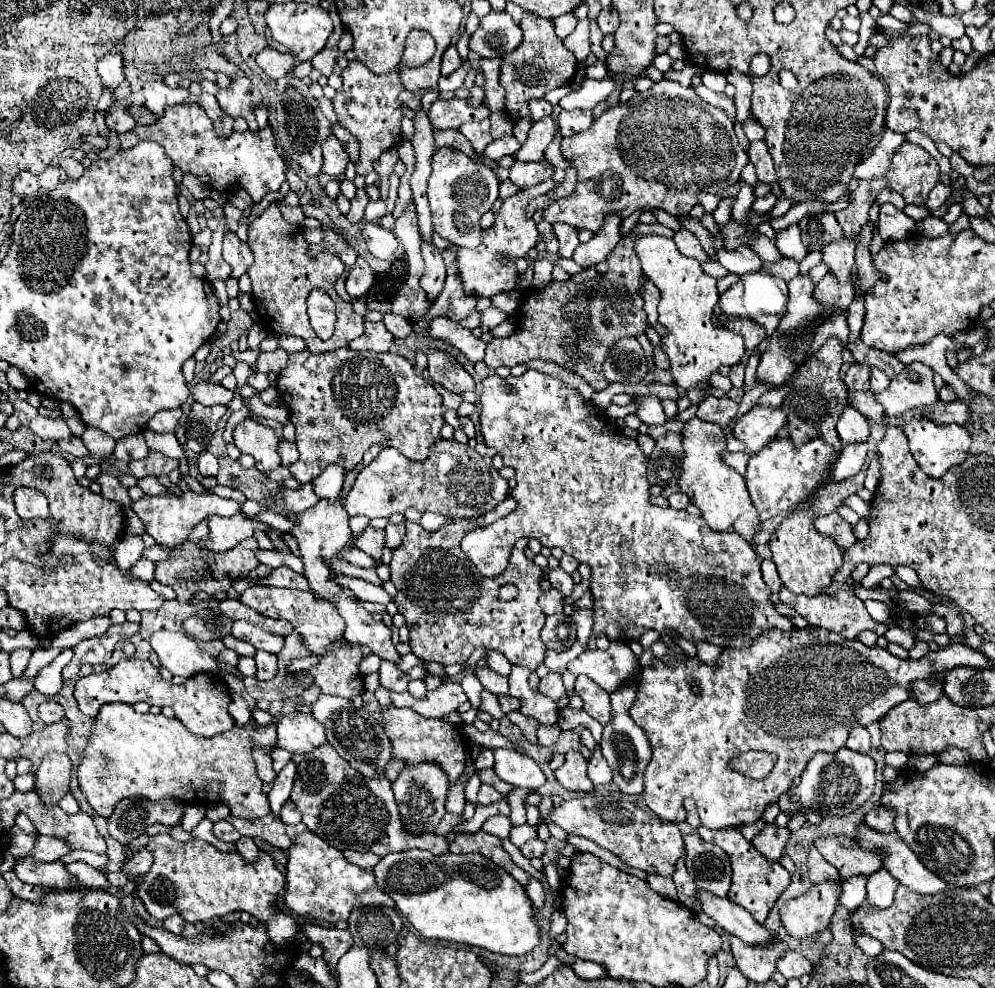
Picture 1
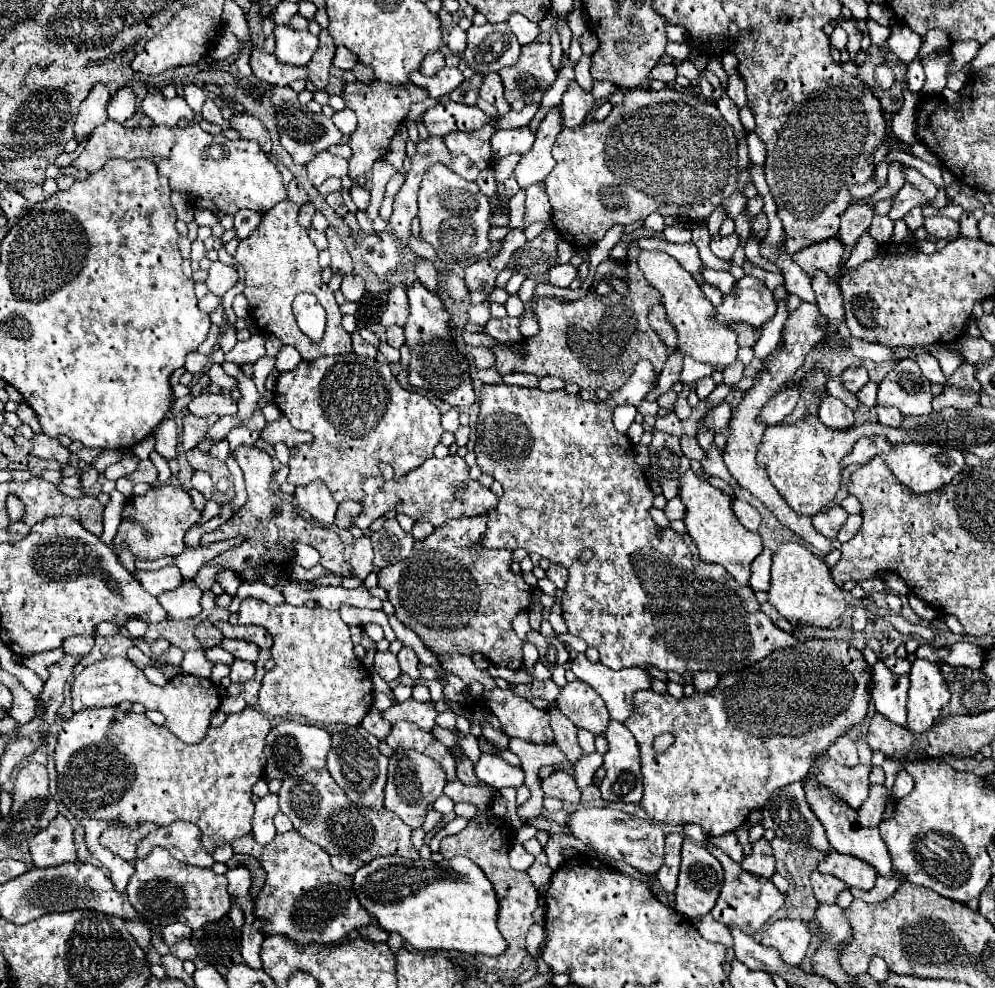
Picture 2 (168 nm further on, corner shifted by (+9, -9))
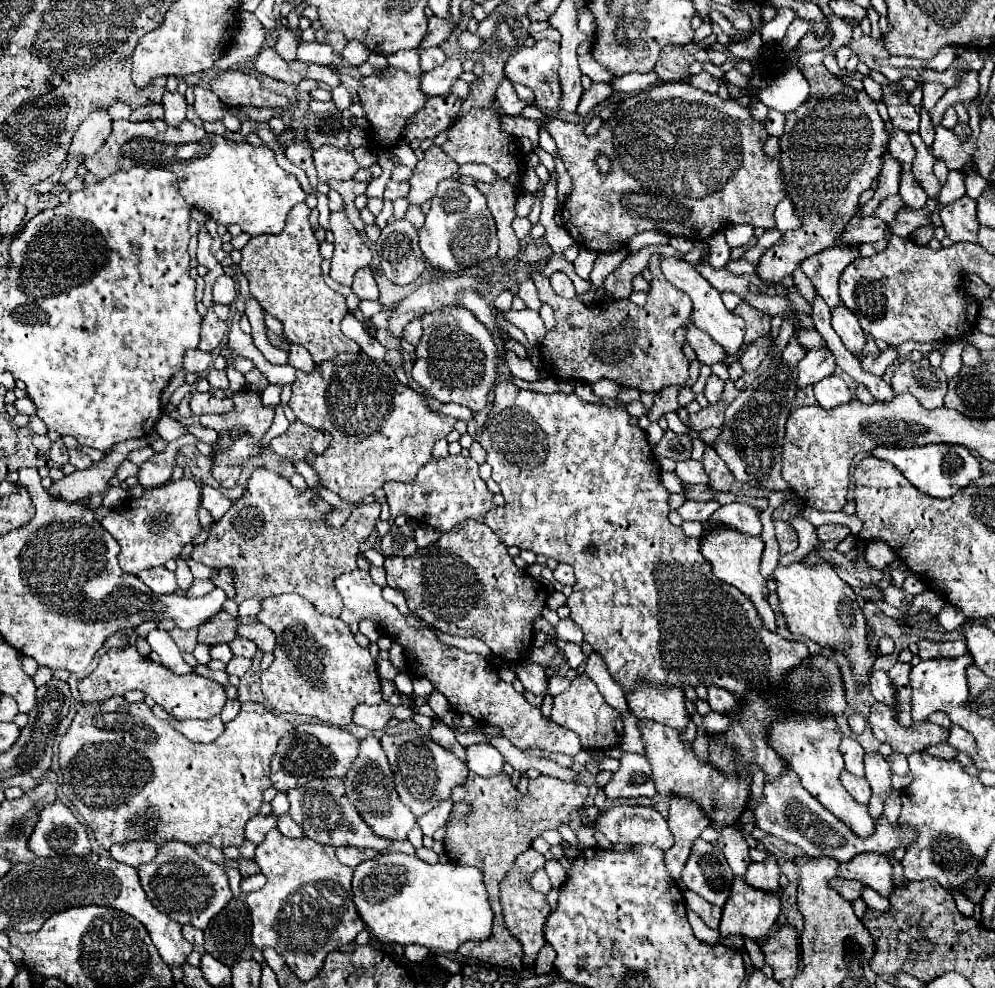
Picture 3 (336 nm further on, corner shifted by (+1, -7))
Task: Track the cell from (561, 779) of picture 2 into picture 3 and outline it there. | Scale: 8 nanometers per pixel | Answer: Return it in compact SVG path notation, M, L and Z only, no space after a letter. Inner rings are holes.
M470 772L466 784L454 788L452 800L454 802L466 802L472 806L470 814L464 820L450 820L444 836L444 848L446 856L454 864L466 864L466 866L478 866L482 868L482 876L488 888L488 900L492 904L492 912L496 914L490 944L492 948L474 948L474 958L498 966L498 968L510 968L520 972L522 970L522 950L516 940L512 940L510 932L506 930L504 918L502 918L502 906L500 906L500 882L506 876L506 872L512 868L518 854L528 850L544 830L558 828L560 824L568 824L568 816L574 810L580 810L584 806L584 800L588 796L588 788L578 782L564 782L554 776L538 776L536 780L530 780L528 792L520 792L510 782L510 776L496 774L488 778L480 778Z

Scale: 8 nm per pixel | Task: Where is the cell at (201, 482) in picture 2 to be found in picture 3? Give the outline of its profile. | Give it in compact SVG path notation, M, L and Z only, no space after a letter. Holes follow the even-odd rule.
M202 486L202 506L210 512L212 520L216 522L232 506L232 502L220 490L212 486Z

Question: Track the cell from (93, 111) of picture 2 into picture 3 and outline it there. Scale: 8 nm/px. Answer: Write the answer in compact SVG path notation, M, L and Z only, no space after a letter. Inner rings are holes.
M96 110L88 116L88 120L84 120L78 128L78 132L72 138L68 156L82 156L88 158L92 154L96 154L102 144L106 142L108 134L112 128L112 120L108 116L106 110Z

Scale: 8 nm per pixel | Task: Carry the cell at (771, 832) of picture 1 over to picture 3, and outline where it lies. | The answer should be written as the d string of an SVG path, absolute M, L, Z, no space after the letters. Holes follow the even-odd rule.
M772 854L768 856L766 862L752 862L744 876L744 880L752 884L752 888L760 888L764 892L778 892L780 890L778 878L780 878L780 866Z

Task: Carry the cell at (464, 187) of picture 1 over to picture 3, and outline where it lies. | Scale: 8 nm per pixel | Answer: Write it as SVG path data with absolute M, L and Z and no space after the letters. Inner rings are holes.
M452 178L442 180L430 204L430 212L426 214L424 226L418 230L418 238L426 260L434 268L442 272L460 272L496 256L496 224L490 208L486 206L486 196L480 194L476 186L468 186Z

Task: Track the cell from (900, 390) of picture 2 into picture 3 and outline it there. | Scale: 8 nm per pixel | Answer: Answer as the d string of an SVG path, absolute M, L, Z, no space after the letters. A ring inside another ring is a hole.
M922 358L918 362L904 360L896 368L892 378L892 390L896 394L910 392L928 410L942 406L946 396L946 386L948 386L948 380L944 370L930 366L928 358Z

